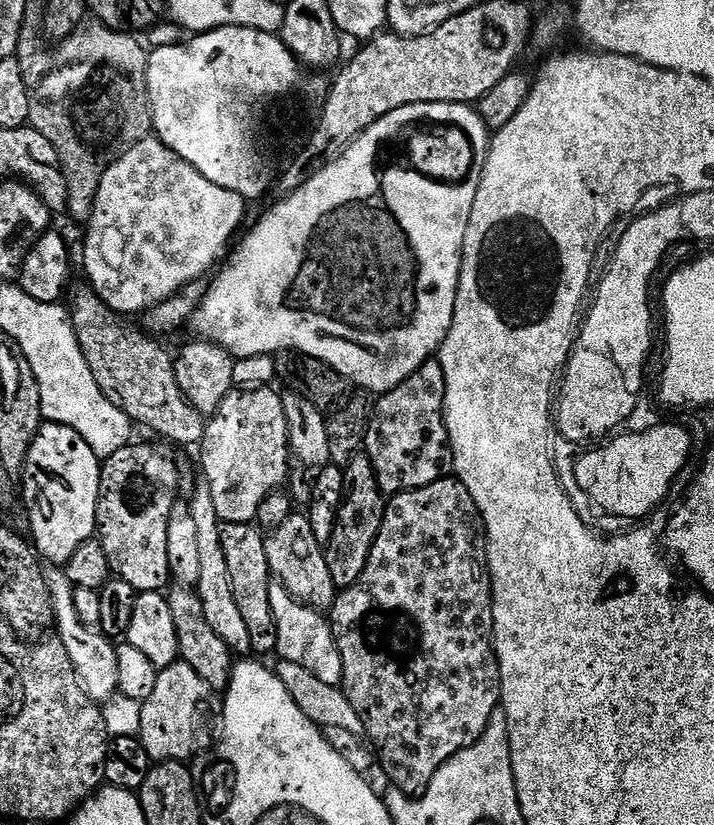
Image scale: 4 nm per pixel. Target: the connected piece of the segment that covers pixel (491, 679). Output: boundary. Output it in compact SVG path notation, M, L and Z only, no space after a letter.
M445 478L438 482L434 482L430 486L422 486L421 488L410 490L409 492L397 492L387 501L384 510L384 517L382 518L382 526L378 530L376 541L370 550L370 558L366 562L366 570L362 570L362 574L358 578L356 584L351 584L348 588L343 589L343 591L337 595L336 601L334 601L330 609L330 623L332 625L332 632L336 635L336 645L340 651L340 657L342 658L342 674L344 675L342 687L344 693L350 702L350 706L354 706L358 718L362 718L362 726L364 727L367 739L370 741L371 747L374 749L378 757L379 767L381 769L384 767L385 774L392 779L392 781L390 781L391 787L402 790L407 796L413 798L423 796L425 790L430 786L434 774L438 774L440 767L450 758L454 758L454 754L458 754L466 746L470 746L480 737L480 735L486 730L486 726L490 722L494 710L501 707L502 704L502 697L500 695L500 660L496 657L496 646L492 639L494 614L492 613L492 575L488 569L488 532L484 528L484 515L478 510L474 498L470 494L470 490L463 482L455 478Z

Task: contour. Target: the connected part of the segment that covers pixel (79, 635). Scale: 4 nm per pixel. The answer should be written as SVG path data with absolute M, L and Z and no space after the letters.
M48 566L43 569L46 586L52 599L52 619L55 635L66 646L66 654L70 656L72 669L76 672L76 680L80 689L93 702L107 702L117 695L118 658L113 641L101 634L96 628L87 628L78 618L78 610L74 610L74 594L72 584L66 578L63 567Z

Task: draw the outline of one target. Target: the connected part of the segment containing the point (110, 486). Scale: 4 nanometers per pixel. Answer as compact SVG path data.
M138 444L118 450L118 454L103 461L96 507L96 530L102 550L106 550L106 558L110 562L113 573L119 579L130 582L130 586L134 586L137 594L159 592L167 589L170 584L166 530L168 518L174 507L172 482L176 476L171 464L162 453L151 452L146 445Z

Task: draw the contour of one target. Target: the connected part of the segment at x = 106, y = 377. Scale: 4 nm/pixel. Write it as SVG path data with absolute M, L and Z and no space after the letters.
M91 290L80 292L76 301L70 304L72 324L76 327L76 337L80 343L82 354L106 398L114 402L114 406L121 408L128 417L137 425L145 424L153 428L160 436L173 440L176 444L199 445L204 436L205 417L188 400L185 400L182 390L176 381L176 366L173 353L163 348L163 343L157 342L151 335L143 331L135 332L132 328L123 328L111 308L107 308L100 301L99 296Z

